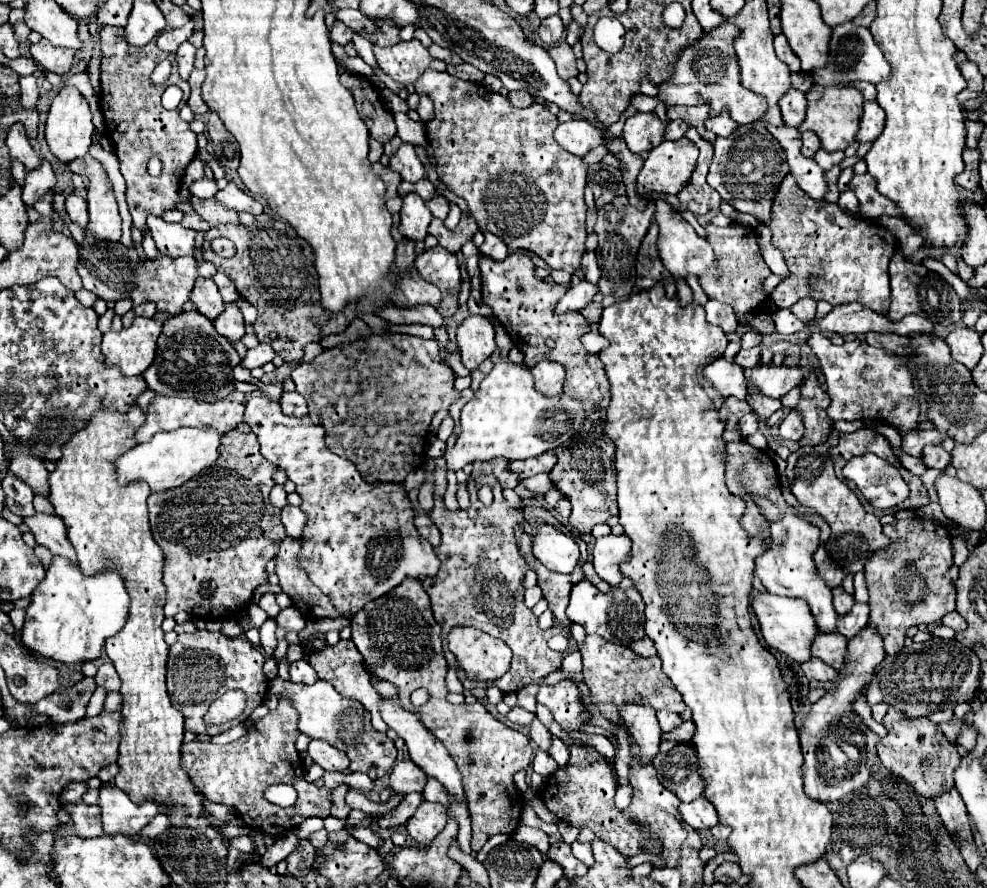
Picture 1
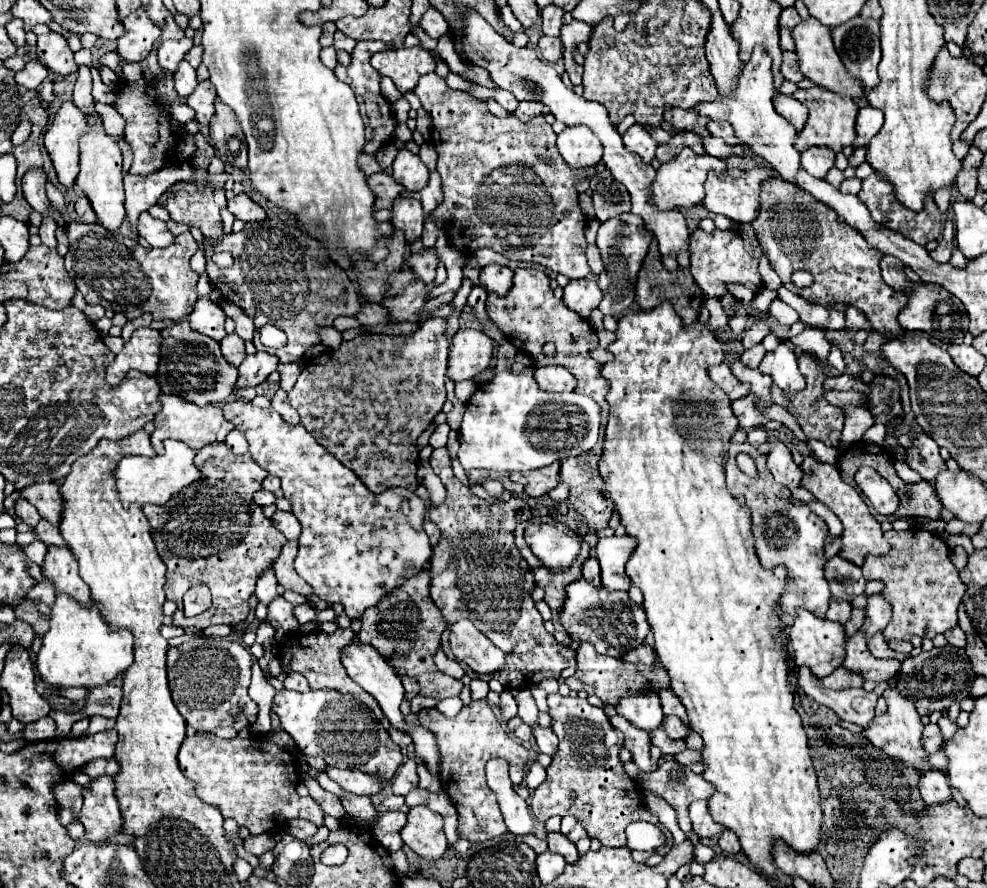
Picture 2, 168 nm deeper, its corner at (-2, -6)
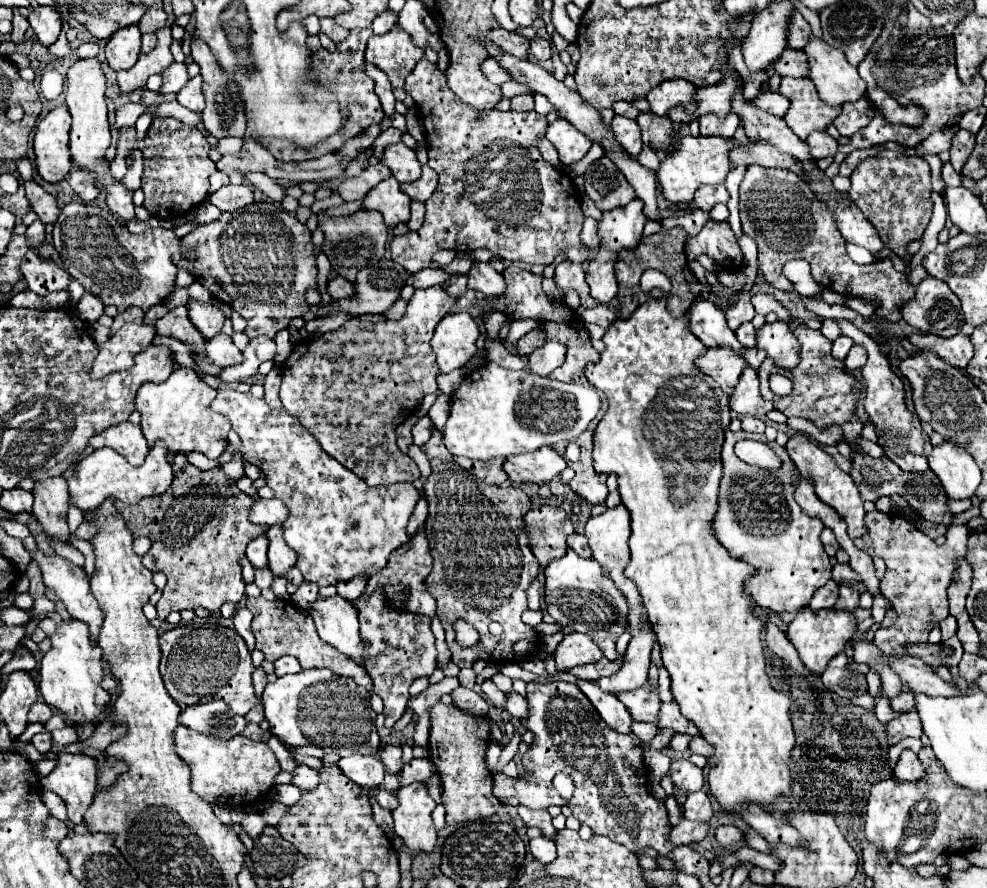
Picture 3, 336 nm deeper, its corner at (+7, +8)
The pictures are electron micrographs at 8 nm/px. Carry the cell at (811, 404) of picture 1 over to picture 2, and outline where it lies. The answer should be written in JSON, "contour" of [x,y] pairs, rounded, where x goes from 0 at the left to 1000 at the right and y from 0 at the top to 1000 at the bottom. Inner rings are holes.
{"contour":[[[814,396],[810,401],[810,417],[812,421],[816,423],[818,428],[818,435],[812,439],[812,441],[793,441],[801,457],[803,457],[803,466],[810,475],[810,480],[814,482],[814,486],[820,491],[820,493],[826,493],[826,495],[832,495],[834,500],[838,502],[850,502],[852,498],[852,484],[854,484],[854,462],[840,455],[834,446],[834,430],[836,430],[836,419],[834,419],[834,412],[830,410],[830,405],[826,405],[826,401],[822,401],[820,396]]]}

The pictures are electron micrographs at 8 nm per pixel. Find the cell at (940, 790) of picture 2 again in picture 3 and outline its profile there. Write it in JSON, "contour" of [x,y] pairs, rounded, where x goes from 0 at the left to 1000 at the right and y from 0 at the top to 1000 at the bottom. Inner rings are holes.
{"contour":[[[918,845],[918,847],[912,851],[912,856],[908,858],[908,863],[906,863],[906,874],[908,874],[910,878],[930,881],[932,876],[936,876],[936,860],[932,858],[932,854],[930,854],[926,847]]]}

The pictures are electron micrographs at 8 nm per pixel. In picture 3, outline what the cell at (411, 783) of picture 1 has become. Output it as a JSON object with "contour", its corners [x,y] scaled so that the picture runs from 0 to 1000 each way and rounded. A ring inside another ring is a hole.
{"contour":[[[391,840],[381,849],[381,854],[389,858],[395,872],[403,872],[407,867],[407,840]]]}

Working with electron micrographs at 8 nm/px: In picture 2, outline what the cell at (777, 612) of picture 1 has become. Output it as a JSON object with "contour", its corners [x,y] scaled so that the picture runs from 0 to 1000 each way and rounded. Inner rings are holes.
{"contour":[[[810,685],[803,705],[795,707],[795,718],[799,723],[799,732],[803,736],[805,748],[820,750],[828,764],[840,761],[846,752],[850,752],[854,748],[858,716],[856,716],[856,707],[850,700],[840,700],[840,698],[828,696],[820,687]]]}

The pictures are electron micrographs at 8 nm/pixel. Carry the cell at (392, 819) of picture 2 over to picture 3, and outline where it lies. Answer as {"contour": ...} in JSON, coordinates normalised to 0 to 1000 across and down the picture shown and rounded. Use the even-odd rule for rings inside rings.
{"contour":[[[381,887],[381,890],[379,890],[379,896],[381,896],[383,905],[385,905],[387,910],[391,910],[391,912],[399,912],[399,910],[403,908],[403,901],[401,901],[401,894],[399,894],[399,892],[391,892],[391,890],[387,890],[387,887]]]}

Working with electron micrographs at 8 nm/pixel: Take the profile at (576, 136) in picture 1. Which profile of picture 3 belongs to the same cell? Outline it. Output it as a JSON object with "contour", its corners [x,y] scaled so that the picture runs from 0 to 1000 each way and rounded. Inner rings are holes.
{"contour":[[[565,133],[563,137],[559,137],[553,146],[553,155],[561,162],[561,167],[567,173],[567,182],[571,187],[586,182],[594,176],[594,171],[600,164],[600,158],[594,155],[588,146],[584,146],[584,142],[580,142],[575,135]]]}

